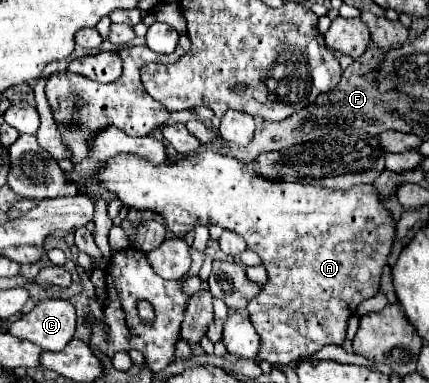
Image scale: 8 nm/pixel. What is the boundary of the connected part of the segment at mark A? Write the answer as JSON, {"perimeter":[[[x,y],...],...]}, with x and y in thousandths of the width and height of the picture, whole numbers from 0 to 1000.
{"perimeter":[[[497,394],[450,399],[450,405],[436,405],[436,410],[422,410],[422,415],[403,420],[403,426],[380,426],[380,431],[361,431],[361,426],[352,426],[352,420],[343,420],[343,415],[324,410],[324,405],[268,405],[263,415],[254,415],[245,426],[231,426],[231,441],[212,462],[217,462],[226,488],[254,499],[268,520],[277,520],[287,530],[287,540],[319,546],[319,551],[371,556],[385,572],[389,598],[399,598],[408,608],[408,619],[427,619],[459,582],[473,582],[473,587],[510,582],[515,593],[557,608],[576,629],[576,645],[585,645],[608,671],[608,687],[622,702],[622,739],[618,739],[613,760],[594,781],[585,781],[585,791],[576,796],[580,833],[585,833],[590,854],[599,859],[599,869],[608,880],[608,916],[604,916],[594,943],[622,943],[632,953],[678,953],[697,932],[730,927],[744,911],[753,911],[758,901],[800,901],[804,864],[809,864],[809,833],[828,817],[828,807],[832,807],[832,796],[841,786],[851,786],[851,781],[883,765],[888,708],[893,708],[893,697],[902,687],[902,666],[907,666],[907,655],[916,645],[916,629],[921,629],[921,577],[911,572],[907,551],[893,540],[893,525],[874,509],[874,488],[837,483],[837,488],[823,488],[814,499],[762,499],[753,488],[702,483],[702,478],[632,478],[632,473],[618,473],[613,462],[604,462],[594,452],[576,452],[571,431],[557,426],[552,415],[543,415],[534,405],[510,405],[510,399],[497,399]]]}

